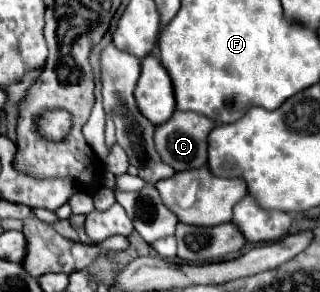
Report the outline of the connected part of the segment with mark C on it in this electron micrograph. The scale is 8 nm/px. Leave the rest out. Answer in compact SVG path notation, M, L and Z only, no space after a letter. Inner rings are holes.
M177 110L171 116L171 120L157 126L157 130L155 130L155 146L157 146L161 160L165 164L173 166L177 172L205 166L207 164L207 136L213 128L215 128L215 122L207 120L207 116L201 116L197 112Z

